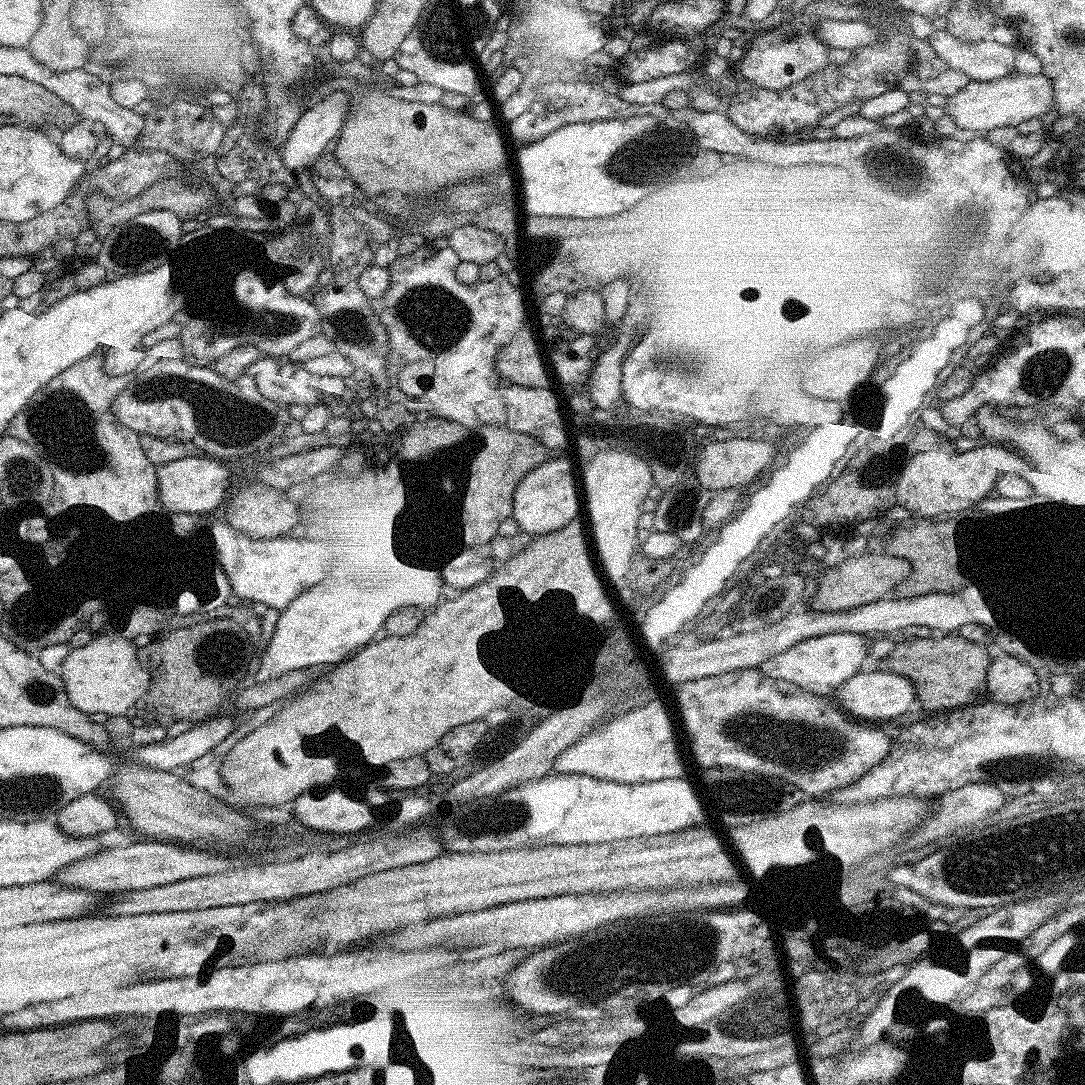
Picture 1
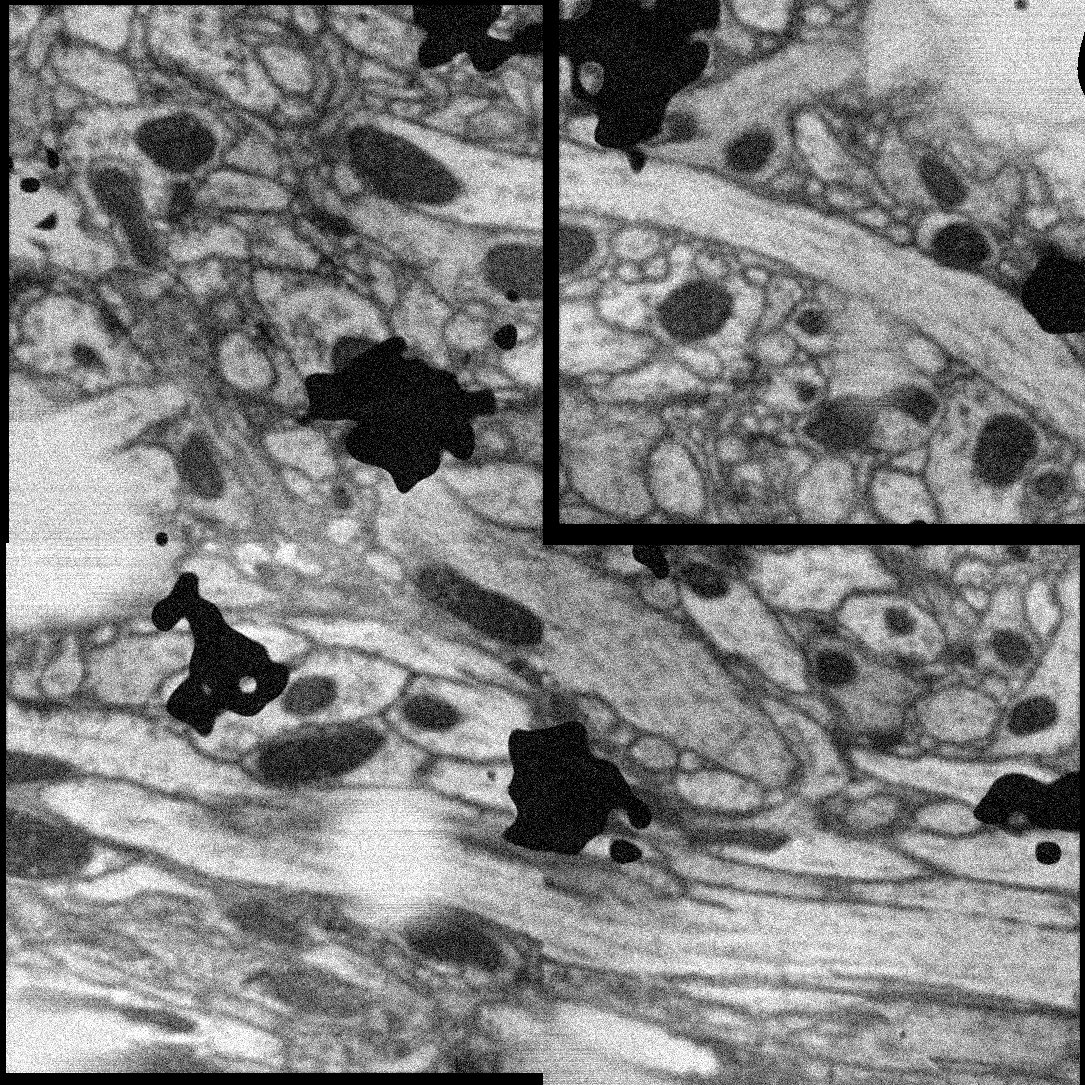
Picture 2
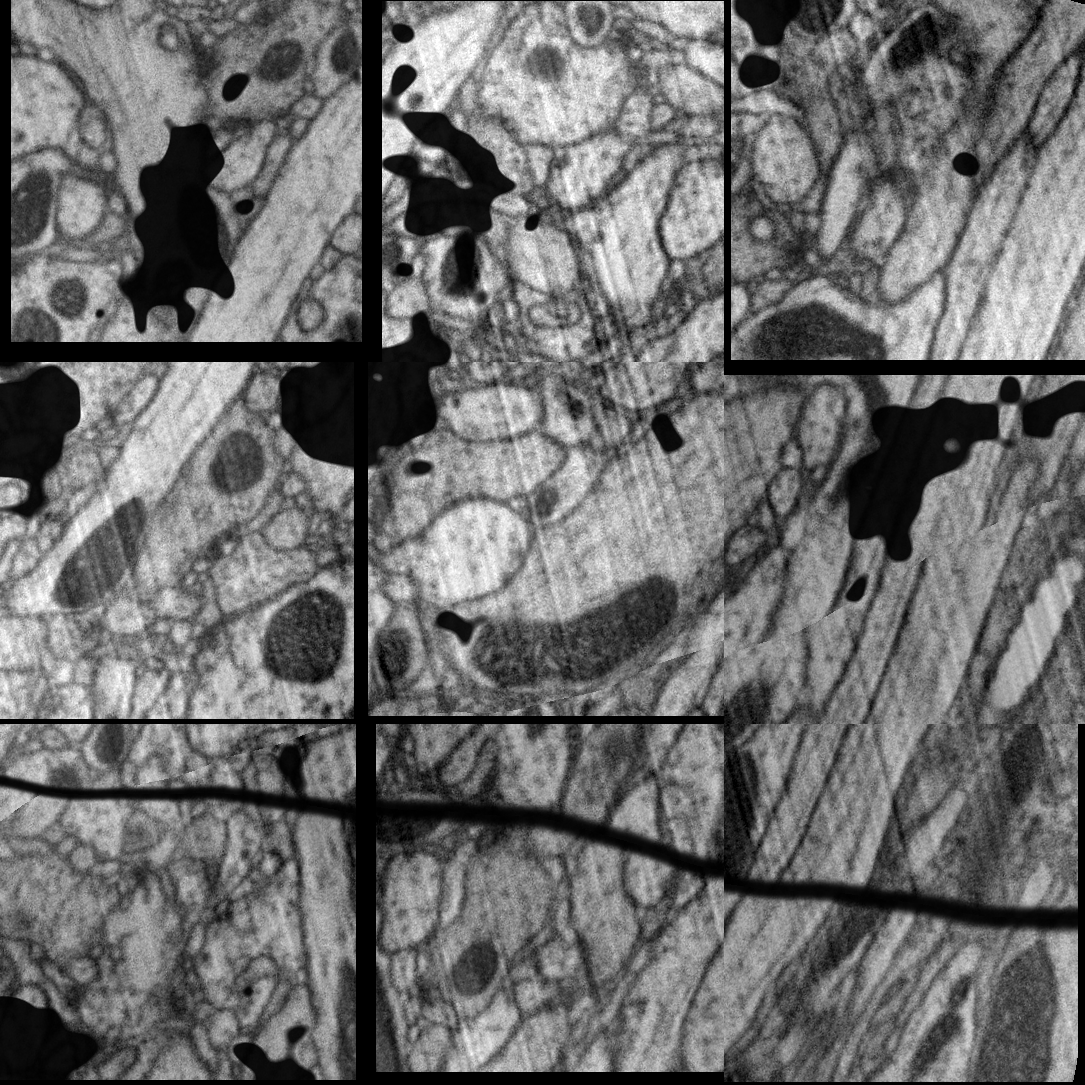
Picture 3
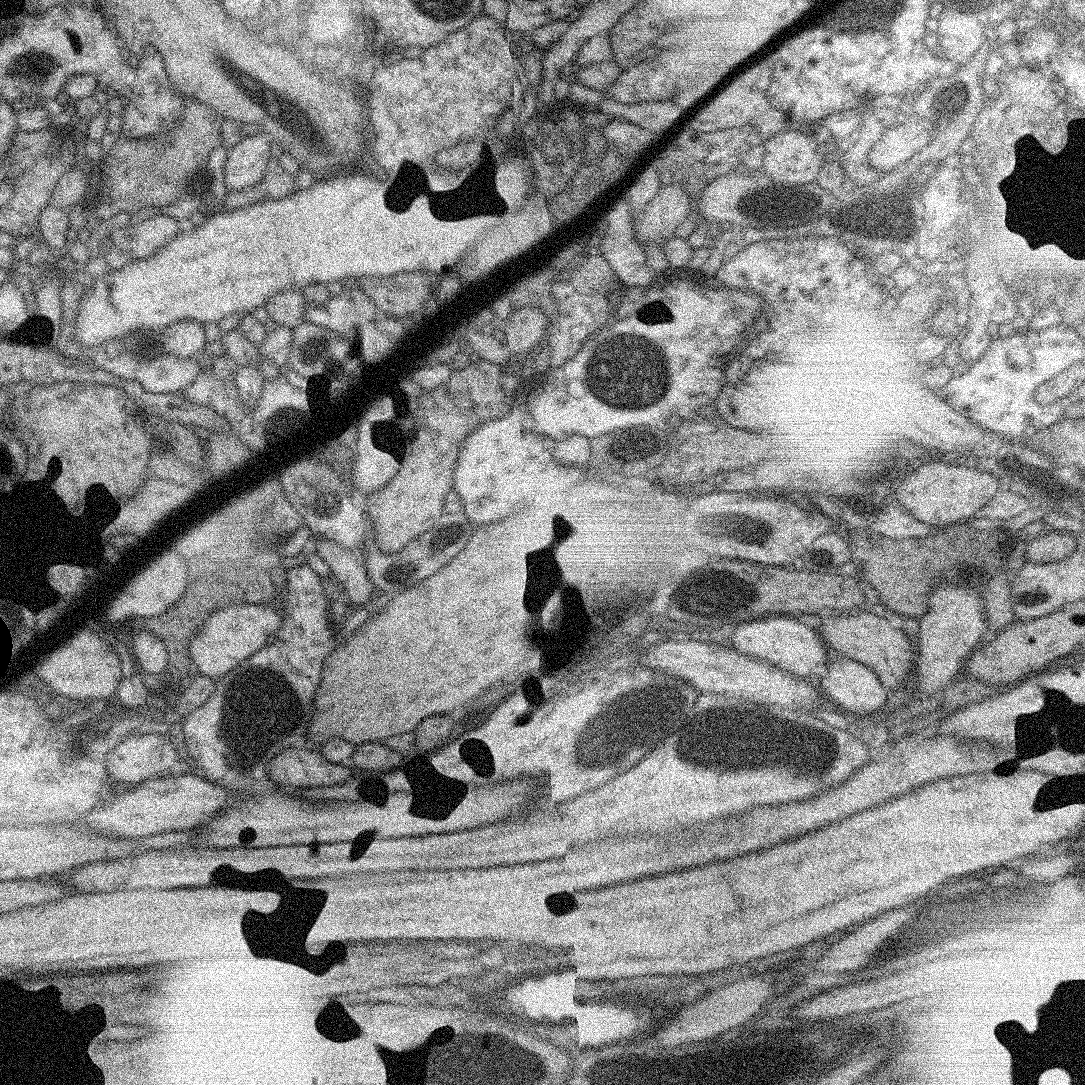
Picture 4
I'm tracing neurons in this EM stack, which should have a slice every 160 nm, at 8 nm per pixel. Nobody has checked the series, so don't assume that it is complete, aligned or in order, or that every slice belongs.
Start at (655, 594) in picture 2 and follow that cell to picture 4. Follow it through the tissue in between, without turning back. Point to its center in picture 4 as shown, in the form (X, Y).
(346, 567)

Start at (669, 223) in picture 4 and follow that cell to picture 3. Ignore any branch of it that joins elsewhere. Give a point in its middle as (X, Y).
(127, 617)

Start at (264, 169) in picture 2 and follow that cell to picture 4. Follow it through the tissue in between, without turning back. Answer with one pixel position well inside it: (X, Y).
(790, 156)

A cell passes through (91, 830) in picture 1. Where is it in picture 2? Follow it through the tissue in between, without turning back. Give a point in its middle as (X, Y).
(952, 818)

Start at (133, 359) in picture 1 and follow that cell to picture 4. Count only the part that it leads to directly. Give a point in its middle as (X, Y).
(186, 339)

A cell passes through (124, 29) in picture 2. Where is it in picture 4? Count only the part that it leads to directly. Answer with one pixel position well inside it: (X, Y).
(959, 32)

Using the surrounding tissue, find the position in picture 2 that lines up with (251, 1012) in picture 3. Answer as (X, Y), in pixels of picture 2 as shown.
(21, 353)

